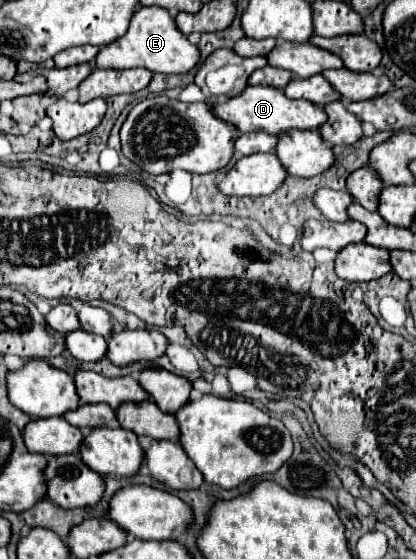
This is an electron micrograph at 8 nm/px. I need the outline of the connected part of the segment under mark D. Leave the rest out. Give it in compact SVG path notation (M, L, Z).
M246 87L240 95L230 97L228 101L212 103L212 113L234 125L240 133L248 131L266 131L270 135L282 135L288 129L318 129L326 121L326 113L322 107L312 105L308 101L294 101L284 95L284 91L274 87Z

